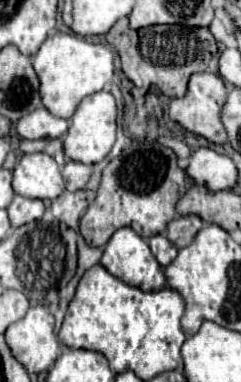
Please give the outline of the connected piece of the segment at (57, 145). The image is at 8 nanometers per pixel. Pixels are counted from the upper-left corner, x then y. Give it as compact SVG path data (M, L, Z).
M45 138L45 140L21 140L21 152L45 152L57 160L59 166L65 164L65 154L63 154L63 140L61 138Z

